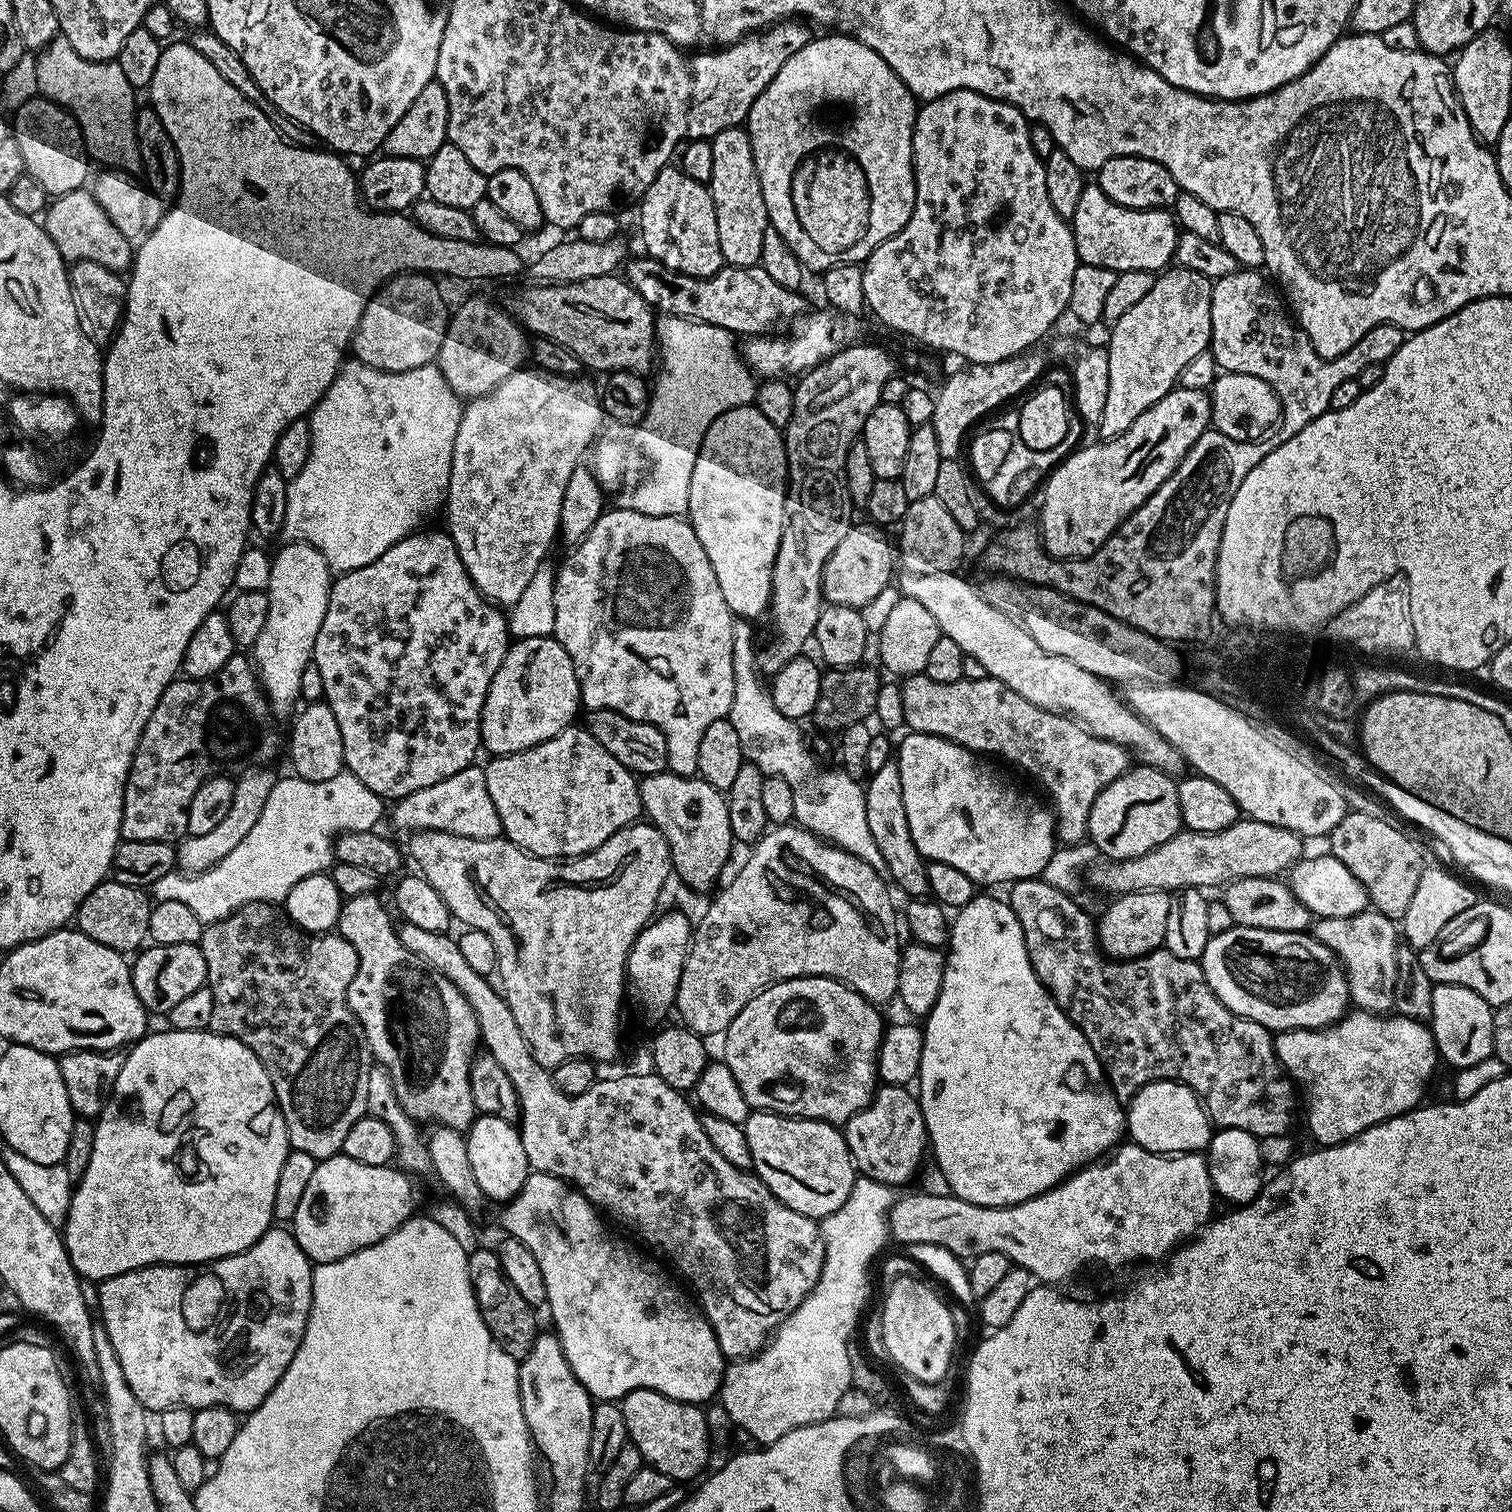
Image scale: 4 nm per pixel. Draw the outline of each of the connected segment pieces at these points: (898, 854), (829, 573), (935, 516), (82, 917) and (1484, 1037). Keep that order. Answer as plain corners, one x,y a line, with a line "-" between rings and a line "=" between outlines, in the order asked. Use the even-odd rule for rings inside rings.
895,759
888,760
882,770
871,773
864,784
866,798
866,823
870,826
870,835
882,853
888,867
887,875
892,876
891,883
901,888
908,898
924,898
928,891
928,864
924,855
914,846
910,838
910,822
906,822
906,802
902,802
902,774
=
853,523
852,528
838,542
834,549
834,554
824,567
822,574
822,590
824,598
828,604
838,606
850,606
863,610
866,602
871,602
882,590
886,590
893,583
892,580
892,560
894,564
894,544
883,536
879,527
871,523
=
934,495
909,503
903,520
898,525
900,544
898,540
898,560
904,563
904,572
914,574
942,574
953,571
956,563
964,556
964,540
966,533
954,522
954,518
938,502
=
106,878
81,900
80,907
75,909
74,920
80,923
77,924
79,931
94,938
94,942
102,942
102,946
110,946
110,950
121,954
135,953
149,939
152,906
153,901
145,889
126,886
122,882
=
1438,984
1432,990
1432,1018
1430,1027
1432,1037
1436,1040
1436,1051
1439,1059
1444,1060
1452,1067
1459,1070
1466,1066
1474,1066
1482,1062
1482,1058
1492,1055
1494,1046
1494,1026
1492,1025
1493,1005
1487,1004
1474,990
1466,990
1466,986
1454,986
1453,984

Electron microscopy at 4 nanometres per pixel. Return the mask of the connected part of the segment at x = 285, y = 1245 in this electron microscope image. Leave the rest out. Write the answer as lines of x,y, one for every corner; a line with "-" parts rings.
273,1226
245,1252
207,1266
152,1264
103,1281
99,1285
99,1319
122,1362
122,1374
134,1390
134,1398
156,1414
174,1406
193,1410
222,1406
237,1414
253,1412
278,1386
302,1342
312,1305
313,1267
291,1231

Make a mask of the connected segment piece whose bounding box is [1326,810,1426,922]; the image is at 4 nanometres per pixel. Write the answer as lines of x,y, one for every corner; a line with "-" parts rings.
1351,810
1344,815
1342,822
1338,822
1338,826
1334,826
1334,830
1328,833
1326,843
1328,843
1327,851
1330,855
1338,858
1338,862
1342,862
1342,866
1346,866
1346,870
1350,870
1350,874
1354,874
1358,882
1362,882
1368,895
1369,905
1375,911
1386,914
1386,918
1397,922
1403,921
1406,909
1409,908
1410,901
1418,891
1418,878
1422,878
1426,867
1426,861
1420,853
1419,846
1402,829
1395,828
1388,820
1383,820
1380,814

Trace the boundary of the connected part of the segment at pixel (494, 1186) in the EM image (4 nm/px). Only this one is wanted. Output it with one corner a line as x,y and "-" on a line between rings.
477,1115
472,1121
472,1127
467,1129
466,1139
470,1154
470,1167
474,1169
474,1178
478,1178
478,1186
482,1186
485,1197
489,1201
513,1200
530,1175
526,1150
522,1150
519,1127
511,1120

